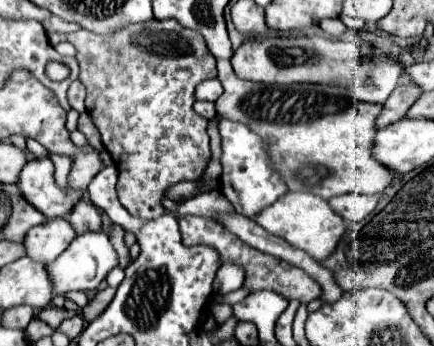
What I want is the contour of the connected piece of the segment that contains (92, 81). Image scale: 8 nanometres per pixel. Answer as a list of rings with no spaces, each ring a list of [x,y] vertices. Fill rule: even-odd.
[[[145,21],[143,25],[127,25],[111,35],[97,35],[87,29],[69,33],[69,43],[77,49],[77,61],[81,67],[79,79],[87,87],[87,111],[97,125],[103,145],[109,151],[119,171],[117,193],[121,205],[141,219],[153,219],[163,215],[161,199],[167,187],[179,181],[195,181],[211,159],[207,119],[193,111],[193,91],[197,83],[217,77],[215,57],[209,53],[201,33],[185,29],[173,21]],[[189,71],[189,75],[179,75]]]

